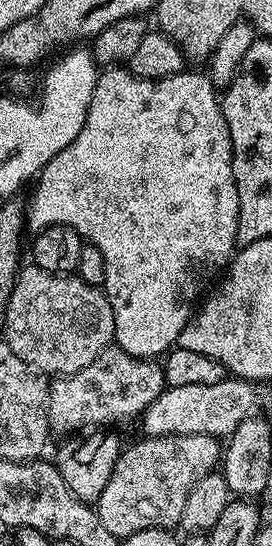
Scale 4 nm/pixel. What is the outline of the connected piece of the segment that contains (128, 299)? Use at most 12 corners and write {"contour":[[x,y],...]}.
{"contour":[[203,70],[96,76],[29,232],[106,263],[115,346],[155,360],[238,247]]}

